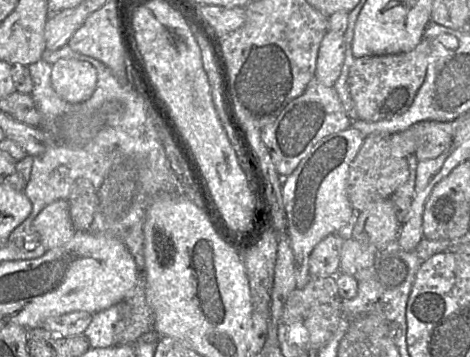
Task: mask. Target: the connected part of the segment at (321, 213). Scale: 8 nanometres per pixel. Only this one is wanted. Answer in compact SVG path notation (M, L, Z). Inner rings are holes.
M353 125L323 138L284 183L287 235L294 255L296 287L299 289L305 287L312 277L309 260L315 246L329 235L346 234L356 217L347 192L347 178L350 164L363 142L363 134Z

